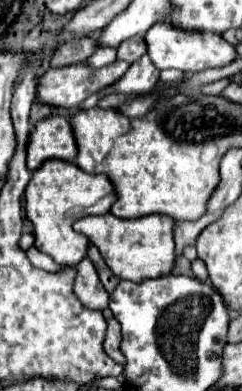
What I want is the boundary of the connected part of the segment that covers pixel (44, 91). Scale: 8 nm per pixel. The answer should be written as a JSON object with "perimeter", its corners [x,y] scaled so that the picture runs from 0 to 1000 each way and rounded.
{"perimeter":[[[471,156],[463,166],[438,166],[421,176],[380,176],[347,161],[322,166],[281,166],[281,171],[240,171],[240,176],[198,176],[149,202],[149,253],[182,269],[207,274],[248,274],[248,279],[298,279],[322,274],[364,243],[479,212],[529,176],[537,166],[521,156]]]}

